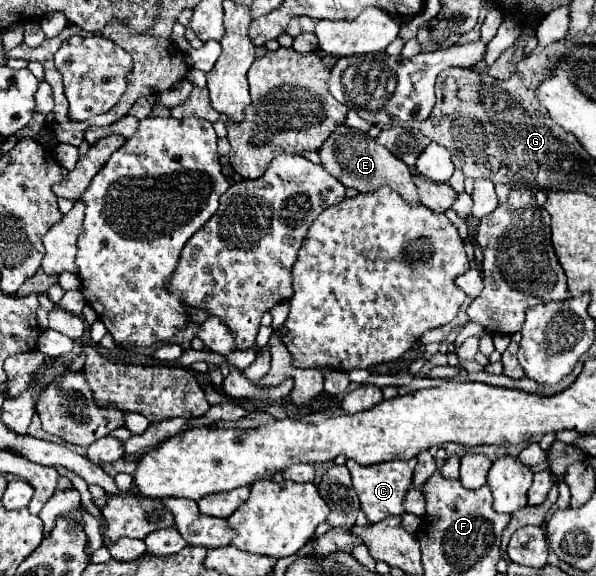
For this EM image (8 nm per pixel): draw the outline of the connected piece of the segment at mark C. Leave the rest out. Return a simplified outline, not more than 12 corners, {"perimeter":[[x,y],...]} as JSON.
{"perimeter":[[416,458],[348,460],[370,524],[404,514]]}

